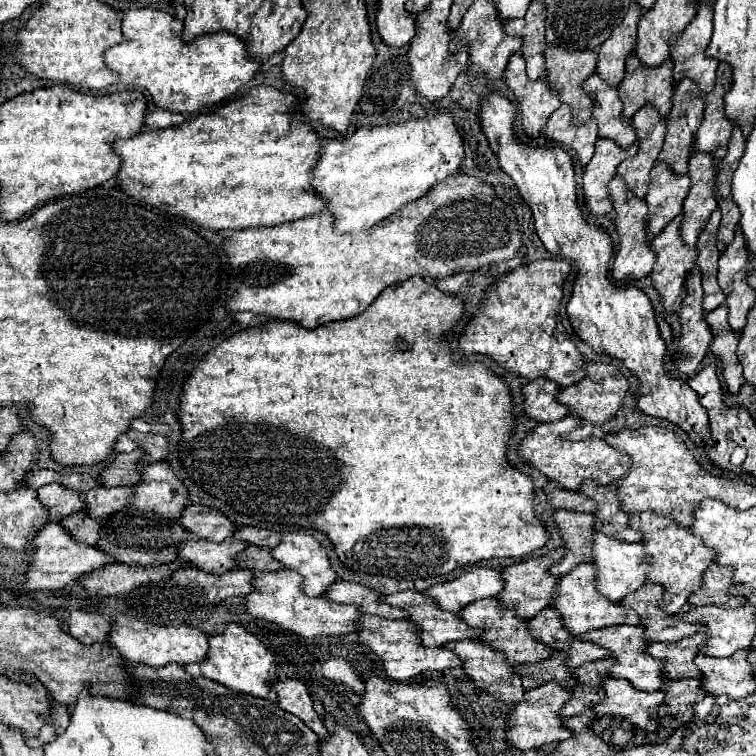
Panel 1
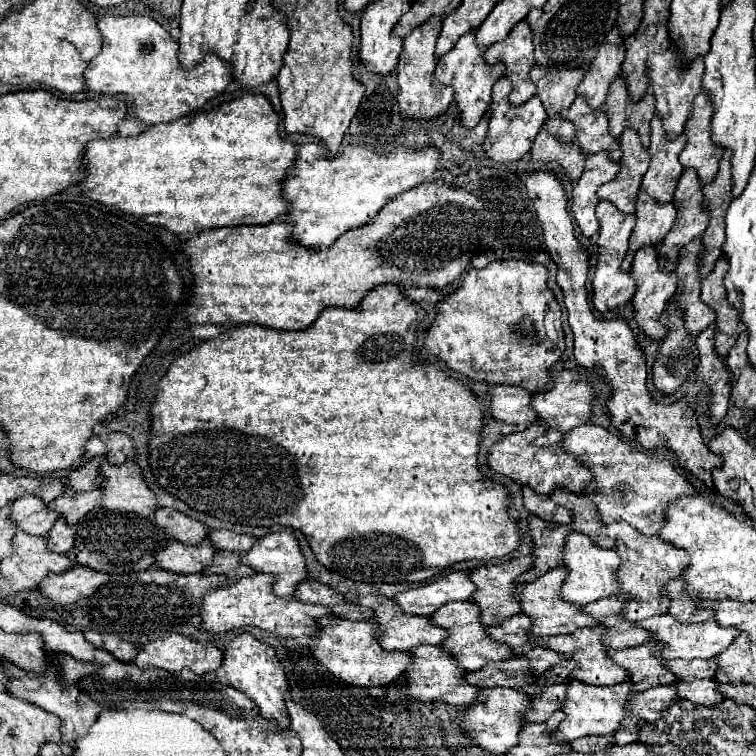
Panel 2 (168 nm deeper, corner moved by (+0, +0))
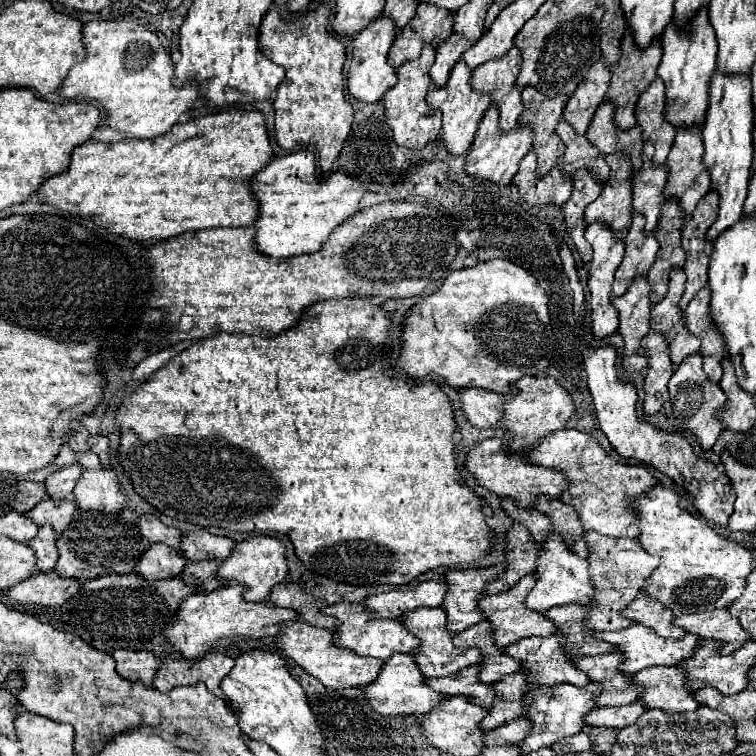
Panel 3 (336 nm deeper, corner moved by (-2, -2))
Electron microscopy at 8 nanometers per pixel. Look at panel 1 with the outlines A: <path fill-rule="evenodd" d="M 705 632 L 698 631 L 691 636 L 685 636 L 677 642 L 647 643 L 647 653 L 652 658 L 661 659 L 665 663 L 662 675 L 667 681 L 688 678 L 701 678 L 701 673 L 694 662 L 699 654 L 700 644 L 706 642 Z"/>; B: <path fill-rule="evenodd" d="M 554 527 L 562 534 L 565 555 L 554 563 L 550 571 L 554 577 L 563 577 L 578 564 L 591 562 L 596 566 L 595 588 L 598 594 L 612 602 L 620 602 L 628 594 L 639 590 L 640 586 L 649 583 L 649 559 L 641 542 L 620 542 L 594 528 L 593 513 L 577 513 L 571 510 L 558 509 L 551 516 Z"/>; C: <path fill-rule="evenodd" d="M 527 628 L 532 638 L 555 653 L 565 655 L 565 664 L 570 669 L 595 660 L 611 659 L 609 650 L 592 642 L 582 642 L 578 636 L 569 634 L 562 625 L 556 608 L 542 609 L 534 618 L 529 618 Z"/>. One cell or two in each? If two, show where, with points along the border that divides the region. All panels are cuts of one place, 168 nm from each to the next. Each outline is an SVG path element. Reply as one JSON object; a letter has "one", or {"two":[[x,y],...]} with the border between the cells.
{"A":"one","B":{"two":[[596,530],[591,541],[590,561]]},"C":"one"}

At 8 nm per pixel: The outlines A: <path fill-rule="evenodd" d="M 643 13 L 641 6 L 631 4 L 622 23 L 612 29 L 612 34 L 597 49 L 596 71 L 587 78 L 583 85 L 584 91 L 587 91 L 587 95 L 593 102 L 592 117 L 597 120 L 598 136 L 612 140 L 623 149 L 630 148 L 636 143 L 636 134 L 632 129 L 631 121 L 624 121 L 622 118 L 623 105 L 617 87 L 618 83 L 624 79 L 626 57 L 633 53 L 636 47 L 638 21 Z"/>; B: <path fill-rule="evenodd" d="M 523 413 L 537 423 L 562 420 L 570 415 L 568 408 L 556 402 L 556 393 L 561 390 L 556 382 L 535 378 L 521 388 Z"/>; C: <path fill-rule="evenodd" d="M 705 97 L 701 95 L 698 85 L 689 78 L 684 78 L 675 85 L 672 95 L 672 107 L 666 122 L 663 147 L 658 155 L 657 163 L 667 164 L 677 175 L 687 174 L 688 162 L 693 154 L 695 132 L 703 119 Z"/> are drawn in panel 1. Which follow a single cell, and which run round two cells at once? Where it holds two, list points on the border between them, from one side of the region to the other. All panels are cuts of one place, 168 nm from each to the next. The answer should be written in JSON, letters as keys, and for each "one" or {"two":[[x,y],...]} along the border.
{"A":{"two":[[594,73],[597,73],[609,85],[616,87]]},"B":"one","C":"one"}

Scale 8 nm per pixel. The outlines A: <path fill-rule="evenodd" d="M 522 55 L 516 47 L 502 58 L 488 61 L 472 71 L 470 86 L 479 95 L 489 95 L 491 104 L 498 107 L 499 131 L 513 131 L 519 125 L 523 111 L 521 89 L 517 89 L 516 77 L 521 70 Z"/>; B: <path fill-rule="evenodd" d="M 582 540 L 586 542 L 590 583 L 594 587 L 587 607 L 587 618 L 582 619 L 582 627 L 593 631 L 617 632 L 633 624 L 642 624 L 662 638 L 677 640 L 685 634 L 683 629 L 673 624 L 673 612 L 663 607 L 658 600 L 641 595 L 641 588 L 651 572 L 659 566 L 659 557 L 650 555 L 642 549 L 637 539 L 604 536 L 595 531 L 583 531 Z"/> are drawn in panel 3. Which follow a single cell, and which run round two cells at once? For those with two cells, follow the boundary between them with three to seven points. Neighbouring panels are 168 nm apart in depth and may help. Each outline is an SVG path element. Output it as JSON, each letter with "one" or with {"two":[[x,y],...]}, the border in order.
{"A":"one","B":{"two":[[640,595],[620,612],[624,618],[631,622]]}}

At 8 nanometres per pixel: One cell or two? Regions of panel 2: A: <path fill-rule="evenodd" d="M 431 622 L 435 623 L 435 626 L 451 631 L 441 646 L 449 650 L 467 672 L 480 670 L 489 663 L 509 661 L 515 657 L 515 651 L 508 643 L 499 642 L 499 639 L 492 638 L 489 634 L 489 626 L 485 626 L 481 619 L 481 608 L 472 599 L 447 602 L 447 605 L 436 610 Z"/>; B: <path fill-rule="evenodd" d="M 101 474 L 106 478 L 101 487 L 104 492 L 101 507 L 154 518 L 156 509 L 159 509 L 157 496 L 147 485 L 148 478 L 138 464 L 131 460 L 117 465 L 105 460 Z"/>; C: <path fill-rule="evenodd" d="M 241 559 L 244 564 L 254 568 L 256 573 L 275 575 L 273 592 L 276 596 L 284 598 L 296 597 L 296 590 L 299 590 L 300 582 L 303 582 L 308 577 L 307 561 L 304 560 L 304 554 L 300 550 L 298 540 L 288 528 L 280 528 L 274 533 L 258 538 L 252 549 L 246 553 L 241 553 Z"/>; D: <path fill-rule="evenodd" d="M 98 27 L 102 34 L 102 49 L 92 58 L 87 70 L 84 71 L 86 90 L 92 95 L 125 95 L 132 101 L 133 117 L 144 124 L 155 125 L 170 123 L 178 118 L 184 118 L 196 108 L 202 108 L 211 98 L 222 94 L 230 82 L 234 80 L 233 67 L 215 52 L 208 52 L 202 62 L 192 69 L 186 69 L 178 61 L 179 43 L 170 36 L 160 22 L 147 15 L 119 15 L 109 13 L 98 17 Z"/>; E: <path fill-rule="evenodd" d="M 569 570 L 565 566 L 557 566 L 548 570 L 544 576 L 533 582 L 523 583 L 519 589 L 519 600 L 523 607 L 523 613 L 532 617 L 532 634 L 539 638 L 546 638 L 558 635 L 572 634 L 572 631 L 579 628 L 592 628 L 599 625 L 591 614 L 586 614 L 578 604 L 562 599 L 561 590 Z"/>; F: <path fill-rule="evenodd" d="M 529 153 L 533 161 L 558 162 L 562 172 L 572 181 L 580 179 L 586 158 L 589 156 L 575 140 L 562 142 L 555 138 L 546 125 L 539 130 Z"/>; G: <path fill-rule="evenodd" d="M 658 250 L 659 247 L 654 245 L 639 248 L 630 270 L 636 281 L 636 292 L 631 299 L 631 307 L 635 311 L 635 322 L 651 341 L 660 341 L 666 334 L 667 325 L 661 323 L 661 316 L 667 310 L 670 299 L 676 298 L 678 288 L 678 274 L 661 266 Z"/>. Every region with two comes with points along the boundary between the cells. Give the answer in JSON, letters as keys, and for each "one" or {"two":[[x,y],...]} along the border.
{"A":"one","B":"one","C":"one","D":"one","E":"one","F":"one","G":"one"}

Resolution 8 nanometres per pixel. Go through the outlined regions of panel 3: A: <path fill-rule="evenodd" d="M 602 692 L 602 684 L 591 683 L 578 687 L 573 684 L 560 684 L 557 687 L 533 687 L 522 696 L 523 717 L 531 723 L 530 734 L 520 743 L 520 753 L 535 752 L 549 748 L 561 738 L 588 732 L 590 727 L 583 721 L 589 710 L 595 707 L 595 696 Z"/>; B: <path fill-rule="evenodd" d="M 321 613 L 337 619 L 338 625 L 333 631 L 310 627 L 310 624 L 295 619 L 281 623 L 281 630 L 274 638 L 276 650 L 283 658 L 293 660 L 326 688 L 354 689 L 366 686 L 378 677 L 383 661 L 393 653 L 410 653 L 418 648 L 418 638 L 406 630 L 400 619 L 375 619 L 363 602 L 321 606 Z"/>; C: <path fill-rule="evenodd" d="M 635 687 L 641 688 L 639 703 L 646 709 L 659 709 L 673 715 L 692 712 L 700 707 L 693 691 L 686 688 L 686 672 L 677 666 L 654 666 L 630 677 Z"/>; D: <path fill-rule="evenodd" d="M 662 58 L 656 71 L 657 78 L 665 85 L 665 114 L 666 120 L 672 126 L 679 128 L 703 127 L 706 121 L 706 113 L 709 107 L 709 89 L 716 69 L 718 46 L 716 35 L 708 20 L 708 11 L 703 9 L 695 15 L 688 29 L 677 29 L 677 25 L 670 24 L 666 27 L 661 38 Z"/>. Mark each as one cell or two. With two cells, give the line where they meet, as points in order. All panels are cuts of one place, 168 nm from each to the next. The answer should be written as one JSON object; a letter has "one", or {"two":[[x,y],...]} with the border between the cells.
{"A":"one","B":{"two":[[333,631],[332,640],[339,647],[350,649],[361,656],[377,657],[382,661]]},"C":"one","D":"one"}

